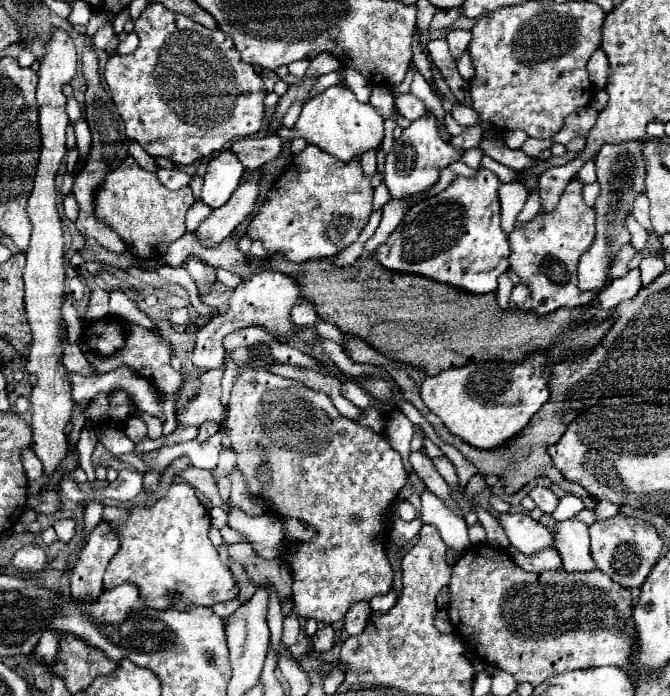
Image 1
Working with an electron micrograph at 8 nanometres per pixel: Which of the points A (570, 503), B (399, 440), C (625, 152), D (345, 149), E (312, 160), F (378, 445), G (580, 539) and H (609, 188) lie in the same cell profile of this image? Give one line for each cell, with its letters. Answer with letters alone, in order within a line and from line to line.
A
B
C H
D
E
F
G

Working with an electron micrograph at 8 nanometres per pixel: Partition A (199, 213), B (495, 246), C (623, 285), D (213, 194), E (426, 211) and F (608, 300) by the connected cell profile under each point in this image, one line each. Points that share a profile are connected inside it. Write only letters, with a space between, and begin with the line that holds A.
A
B E
C F
D

